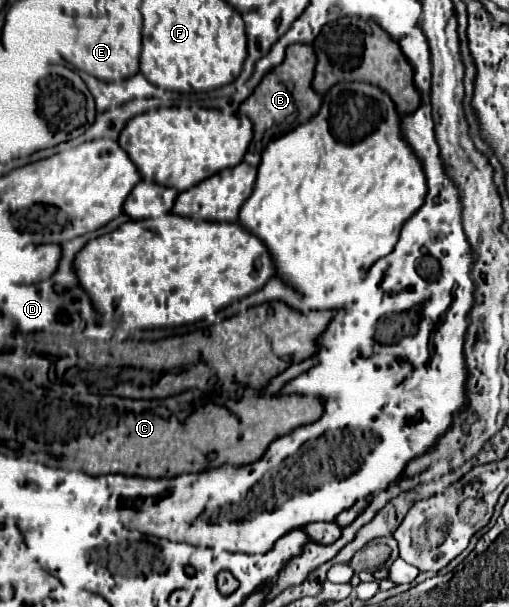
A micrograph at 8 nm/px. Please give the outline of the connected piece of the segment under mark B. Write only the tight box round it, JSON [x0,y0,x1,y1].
[237,44,321,152]

